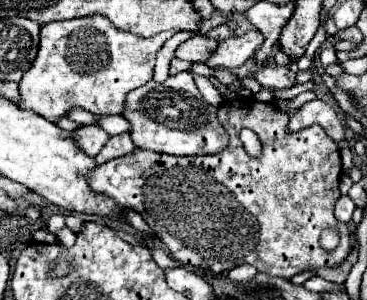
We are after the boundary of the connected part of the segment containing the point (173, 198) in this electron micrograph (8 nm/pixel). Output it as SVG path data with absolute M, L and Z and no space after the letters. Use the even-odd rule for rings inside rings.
M255 98L227 100L219 108L219 122L231 136L229 148L219 154L181 158L137 148L133 154L97 166L89 174L89 186L95 192L111 196L117 204L139 212L145 222L155 228L159 240L169 248L171 256L185 266L221 274L239 264L251 264L263 274L287 280L303 270L341 266L351 252L351 240L349 226L339 224L333 216L335 202L341 196L341 156L337 144L327 136L327 132L319 124L313 124L295 134L287 134L285 128L289 124L289 116L277 110L275 104L259 102ZM243 128L249 128L259 136L263 144L263 156L259 160L251 160L243 150L239 140L239 132ZM325 228L337 228L339 232L339 244L329 252L319 244Z

